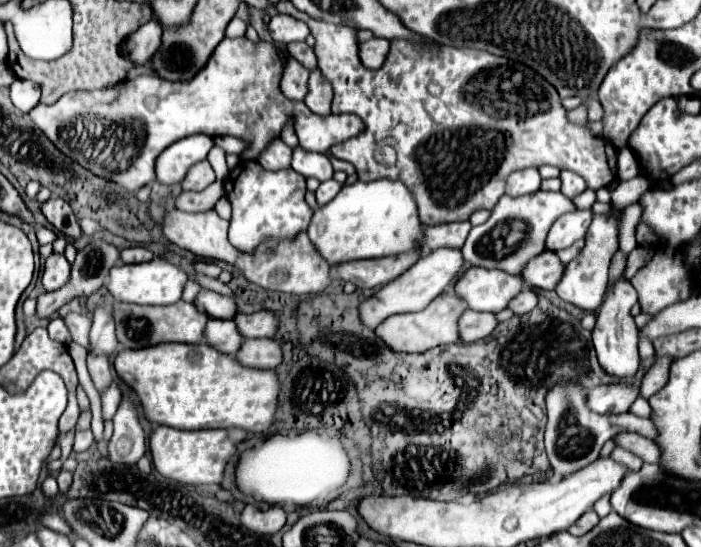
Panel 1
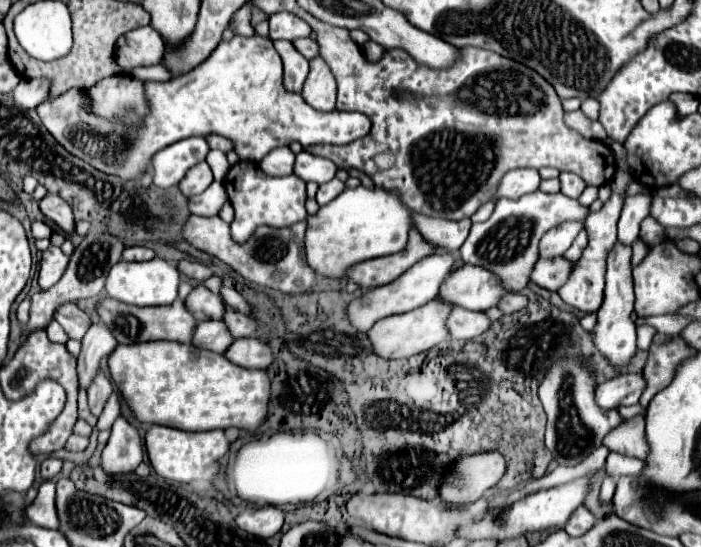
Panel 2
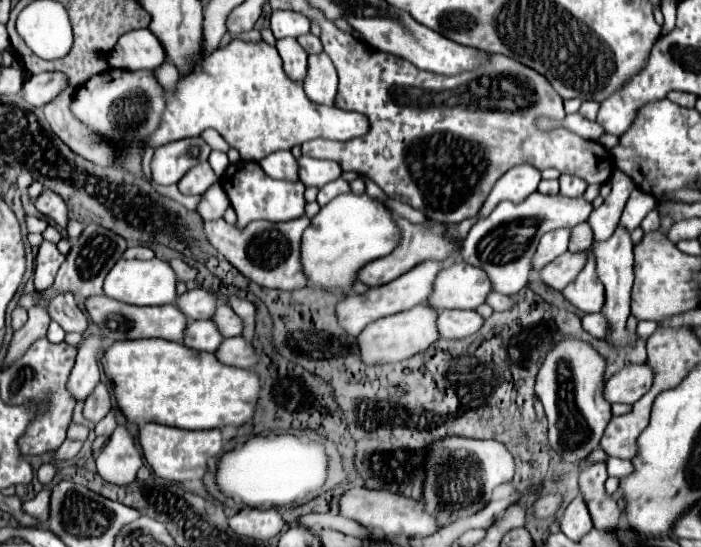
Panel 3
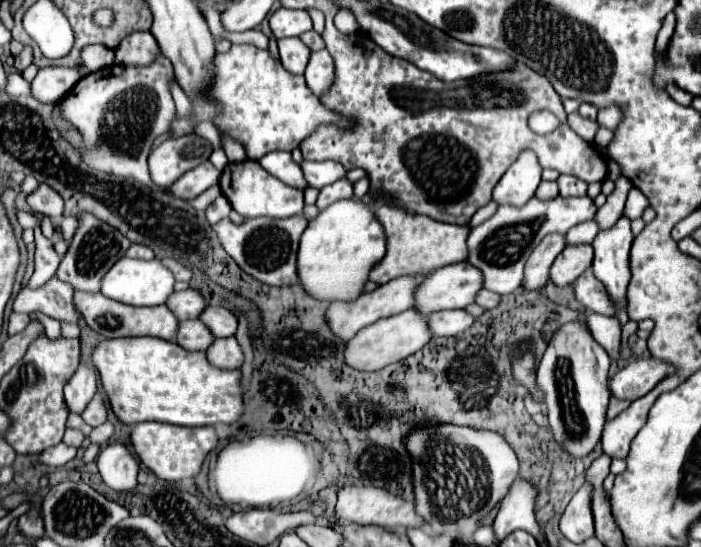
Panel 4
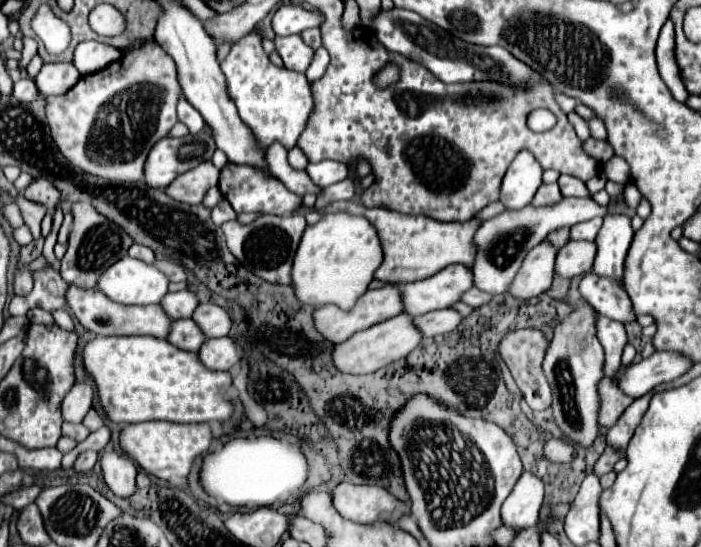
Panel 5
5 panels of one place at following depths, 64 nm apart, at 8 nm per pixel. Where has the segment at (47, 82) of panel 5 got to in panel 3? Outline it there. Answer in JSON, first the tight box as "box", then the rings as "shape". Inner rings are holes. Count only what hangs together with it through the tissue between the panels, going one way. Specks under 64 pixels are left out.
{"box":[24,72,68,106],"shape":[[[42,72],[24,82],[24,100],[32,106],[46,106],[52,102],[60,90],[68,88],[68,78],[62,72]]]}

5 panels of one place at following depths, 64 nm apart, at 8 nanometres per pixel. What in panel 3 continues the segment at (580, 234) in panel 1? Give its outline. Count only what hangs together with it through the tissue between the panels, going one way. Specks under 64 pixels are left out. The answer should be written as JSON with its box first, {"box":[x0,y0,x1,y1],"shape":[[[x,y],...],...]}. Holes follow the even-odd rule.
{"box":[532,228,570,278],"shape":[[[566,228],[552,230],[552,232],[548,232],[548,234],[540,240],[538,250],[534,252],[532,278],[536,278],[538,270],[542,270],[542,266],[550,264],[556,256],[560,256],[562,252],[568,250],[568,240],[570,240],[570,230],[566,230]]]}

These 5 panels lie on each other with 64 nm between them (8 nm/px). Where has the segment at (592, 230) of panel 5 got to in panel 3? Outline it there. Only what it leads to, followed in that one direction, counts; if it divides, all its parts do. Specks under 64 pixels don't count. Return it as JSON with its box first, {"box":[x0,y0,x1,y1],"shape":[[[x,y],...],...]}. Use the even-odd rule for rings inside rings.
{"box":[568,222,592,252],"shape":[[[584,222],[584,224],[578,224],[572,228],[572,234],[570,234],[570,244],[568,244],[568,250],[570,252],[580,252],[580,250],[586,250],[592,246],[592,230],[590,230],[590,224]]]}

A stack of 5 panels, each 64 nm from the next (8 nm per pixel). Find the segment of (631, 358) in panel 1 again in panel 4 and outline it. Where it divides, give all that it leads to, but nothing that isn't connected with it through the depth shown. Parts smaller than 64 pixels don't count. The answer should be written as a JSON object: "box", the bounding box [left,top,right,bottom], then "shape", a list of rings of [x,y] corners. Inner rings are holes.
{"box":[594,216,632,324],"shape":[[[622,216],[610,230],[600,230],[594,238],[594,274],[602,280],[620,306],[618,320],[620,324],[628,322],[626,314],[626,286],[630,282],[630,246],[632,246],[630,220]]]}

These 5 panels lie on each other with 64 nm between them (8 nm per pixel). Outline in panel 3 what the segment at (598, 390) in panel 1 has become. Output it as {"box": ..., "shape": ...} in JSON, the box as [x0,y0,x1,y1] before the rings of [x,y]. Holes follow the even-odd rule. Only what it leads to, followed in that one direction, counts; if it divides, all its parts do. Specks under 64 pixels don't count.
{"box":[604,364,654,404],"shape":[[[630,364],[616,372],[604,388],[604,396],[608,402],[626,402],[634,404],[640,400],[654,382],[654,370],[644,364]]]}

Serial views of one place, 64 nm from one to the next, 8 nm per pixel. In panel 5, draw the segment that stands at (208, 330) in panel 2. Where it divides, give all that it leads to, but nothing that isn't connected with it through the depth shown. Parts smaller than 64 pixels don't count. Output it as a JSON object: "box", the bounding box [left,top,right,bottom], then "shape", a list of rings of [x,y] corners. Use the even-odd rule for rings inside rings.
{"box":[166,320,206,352],"shape":[[[174,320],[174,326],[170,328],[170,338],[166,340],[180,350],[198,352],[206,338],[192,320]]]}

